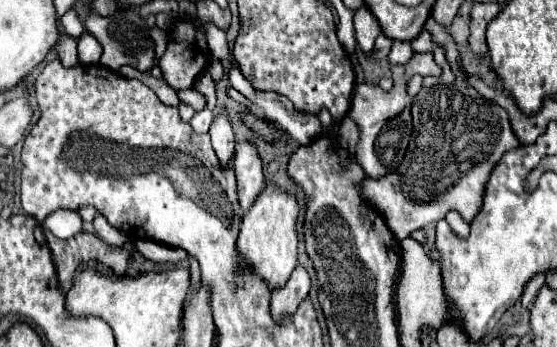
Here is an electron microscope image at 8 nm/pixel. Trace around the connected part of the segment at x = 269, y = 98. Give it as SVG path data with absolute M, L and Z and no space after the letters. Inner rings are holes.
M230 65L226 69L226 75L228 75L234 89L238 89L250 103L260 107L264 111L264 117L272 123L278 123L296 143L312 145L322 135L322 125L316 115L298 113L292 107L292 103L278 93L256 91L250 85L250 81L242 75L238 65Z

